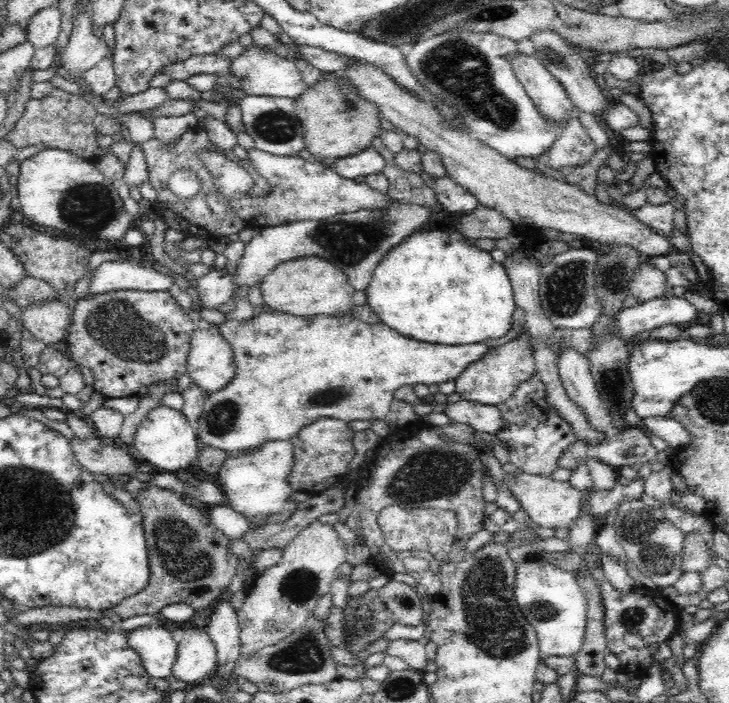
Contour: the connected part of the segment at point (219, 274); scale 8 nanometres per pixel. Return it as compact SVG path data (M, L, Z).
M225 267L212 268L202 278L198 279L197 292L203 308L216 310L225 302L231 301L235 285L232 283L233 275Z

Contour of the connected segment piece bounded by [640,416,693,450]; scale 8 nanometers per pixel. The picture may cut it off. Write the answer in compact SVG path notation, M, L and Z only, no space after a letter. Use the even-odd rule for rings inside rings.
M672 416L668 418L642 419L641 425L648 434L656 435L668 443L668 447L675 450L688 447L693 442L689 430L683 428Z

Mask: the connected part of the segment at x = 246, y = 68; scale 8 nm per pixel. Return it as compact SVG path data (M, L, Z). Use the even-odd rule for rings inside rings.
M253 43L232 59L231 76L224 86L241 88L246 95L268 96L296 100L308 87L294 61L278 57L267 46Z

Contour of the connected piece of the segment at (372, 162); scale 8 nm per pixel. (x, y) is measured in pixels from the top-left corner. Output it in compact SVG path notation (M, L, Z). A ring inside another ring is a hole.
M374 147L362 149L356 154L345 156L330 164L340 176L355 179L357 176L368 176L382 172L386 166L386 160Z

